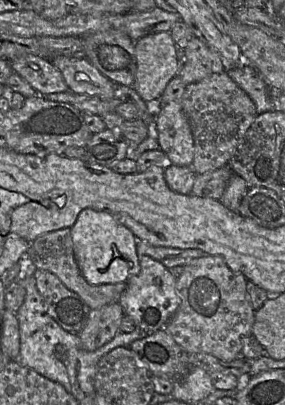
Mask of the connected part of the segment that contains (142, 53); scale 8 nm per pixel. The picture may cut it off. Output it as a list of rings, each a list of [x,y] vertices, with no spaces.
[[[159,32],[135,41],[136,73],[131,86],[152,107],[160,108],[159,99],[169,81],[179,74],[178,47],[170,32]]]

